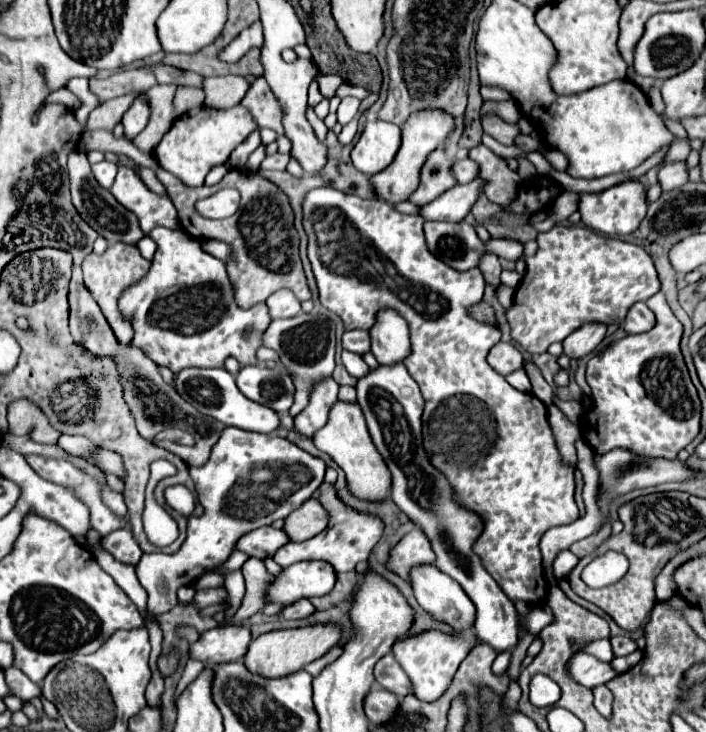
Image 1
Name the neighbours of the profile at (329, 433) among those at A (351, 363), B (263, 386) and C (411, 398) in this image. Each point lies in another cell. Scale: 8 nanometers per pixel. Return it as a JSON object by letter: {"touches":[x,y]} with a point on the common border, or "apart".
{"A":"apart","B":"apart","C":{"touches":[376,448]}}

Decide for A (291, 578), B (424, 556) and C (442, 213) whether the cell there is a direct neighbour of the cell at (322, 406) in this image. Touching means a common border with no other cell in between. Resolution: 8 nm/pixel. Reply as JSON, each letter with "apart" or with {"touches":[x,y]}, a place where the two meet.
{"A":"apart","B":"apart","C":"apart"}

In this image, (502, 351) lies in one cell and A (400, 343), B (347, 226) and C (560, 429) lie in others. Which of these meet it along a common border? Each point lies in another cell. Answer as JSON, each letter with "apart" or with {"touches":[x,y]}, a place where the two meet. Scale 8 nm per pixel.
{"A":"apart","B":{"touches":[489,364]},"C":"apart"}

